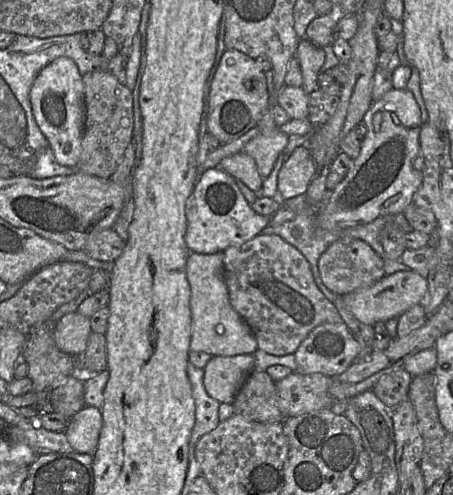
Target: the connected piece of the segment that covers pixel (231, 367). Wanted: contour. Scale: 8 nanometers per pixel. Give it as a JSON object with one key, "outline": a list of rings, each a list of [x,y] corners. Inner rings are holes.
{"outline":[[[212,356],[203,370],[203,385],[208,395],[219,403],[231,404],[254,370],[254,356]]]}

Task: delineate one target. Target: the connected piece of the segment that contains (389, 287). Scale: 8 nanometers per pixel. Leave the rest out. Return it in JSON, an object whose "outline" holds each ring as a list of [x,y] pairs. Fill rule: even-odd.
{"outline":[[[406,270],[384,275],[376,283],[343,295],[344,304],[361,322],[374,326],[377,322],[385,323],[393,317],[399,317],[417,304],[421,304],[427,292],[427,279],[419,273]]]}

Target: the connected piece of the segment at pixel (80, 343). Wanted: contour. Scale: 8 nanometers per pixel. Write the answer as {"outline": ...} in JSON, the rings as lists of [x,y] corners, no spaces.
{"outline":[[[72,312],[65,314],[56,322],[53,337],[59,350],[72,356],[82,357],[90,334],[90,319]]]}

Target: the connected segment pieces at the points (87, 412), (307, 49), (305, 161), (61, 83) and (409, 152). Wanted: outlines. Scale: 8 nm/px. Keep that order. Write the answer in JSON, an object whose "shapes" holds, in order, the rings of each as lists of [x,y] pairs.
{"shapes":[[[[86,405],[76,413],[65,430],[73,451],[92,455],[98,445],[102,424],[101,410],[93,406]]],[[[302,38],[297,46],[295,57],[302,72],[303,89],[310,96],[319,87],[318,76],[325,61],[324,49],[307,38]]],[[[297,147],[278,174],[280,201],[305,194],[315,173],[316,165],[308,147]]],[[[58,57],[42,68],[30,89],[29,99],[35,122],[47,139],[56,161],[63,166],[76,167],[81,156],[85,103],[82,75],[75,62],[67,57]]],[[[392,89],[380,100],[373,101],[362,121],[367,129],[361,151],[353,160],[345,178],[332,190],[325,206],[317,214],[318,227],[323,230],[344,230],[374,221],[378,217],[404,213],[422,184],[423,173],[414,166],[420,154],[421,111],[408,89]]]]}

